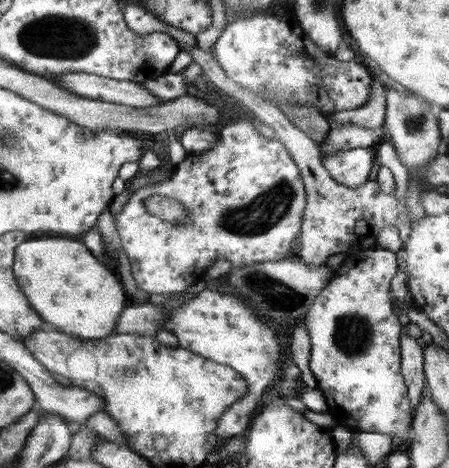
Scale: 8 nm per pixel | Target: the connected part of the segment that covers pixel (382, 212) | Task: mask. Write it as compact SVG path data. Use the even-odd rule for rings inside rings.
M198 45L189 51L195 63L201 66L204 76L214 84L224 95L239 100L242 110L246 114L270 126L277 133L278 139L289 150L292 160L298 165L306 191L306 205L302 216L300 230L300 260L310 268L322 267L328 257L348 252L354 245L359 245L367 236L377 237L384 227L398 227L404 223L410 223L406 212L406 195L384 194L380 183L368 179L364 185L356 190L342 186L327 172L321 161L320 144L312 140L304 131L296 127L292 121L270 100L255 95L251 90L237 85L224 69L219 65L216 57L202 50Z

